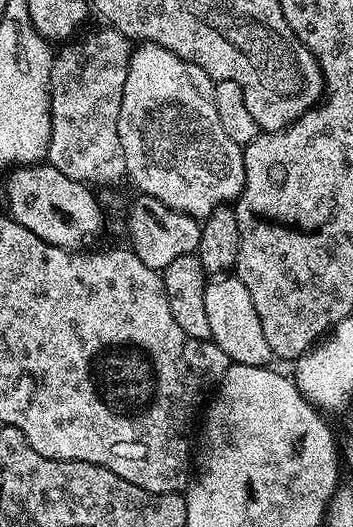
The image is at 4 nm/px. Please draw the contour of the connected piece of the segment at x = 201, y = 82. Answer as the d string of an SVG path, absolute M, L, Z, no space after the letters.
M142 42L130 51L118 117L128 178L139 186L137 189L141 193L199 220L206 218L216 207L233 203L244 188L243 147L236 145L220 125L214 103L214 83L215 79L208 77L196 64L176 56L176 52L160 48L155 42Z

